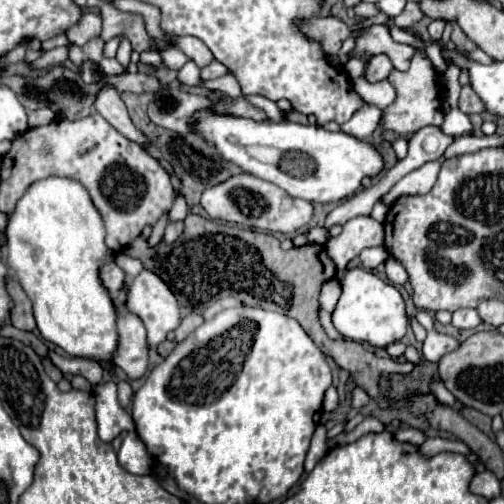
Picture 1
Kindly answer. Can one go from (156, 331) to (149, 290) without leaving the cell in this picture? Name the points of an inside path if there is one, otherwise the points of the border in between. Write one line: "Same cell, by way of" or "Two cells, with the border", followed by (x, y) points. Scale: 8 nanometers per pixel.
Same cell, by way of (155, 311)

